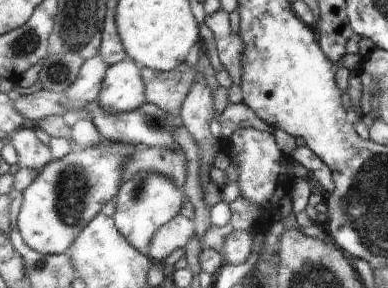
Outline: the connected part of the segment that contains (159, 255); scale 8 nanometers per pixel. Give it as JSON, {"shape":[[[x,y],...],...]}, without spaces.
{"shape":[[[178,214],[176,218],[173,218],[166,226],[162,226],[154,235],[148,256],[155,259],[156,262],[160,262],[169,257],[174,249],[184,249],[194,235],[194,221]]]}

